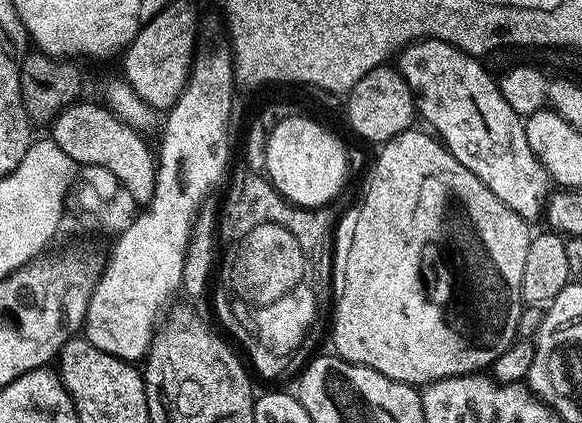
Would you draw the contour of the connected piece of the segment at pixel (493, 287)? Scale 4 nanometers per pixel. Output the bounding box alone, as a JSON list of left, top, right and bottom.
[330,129,533,385]

